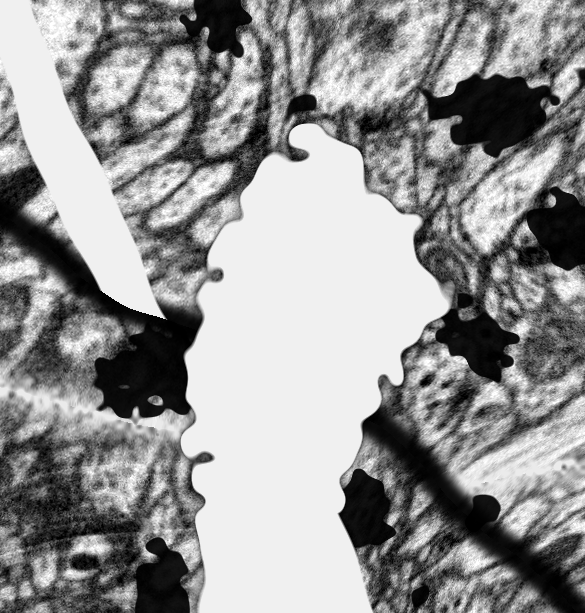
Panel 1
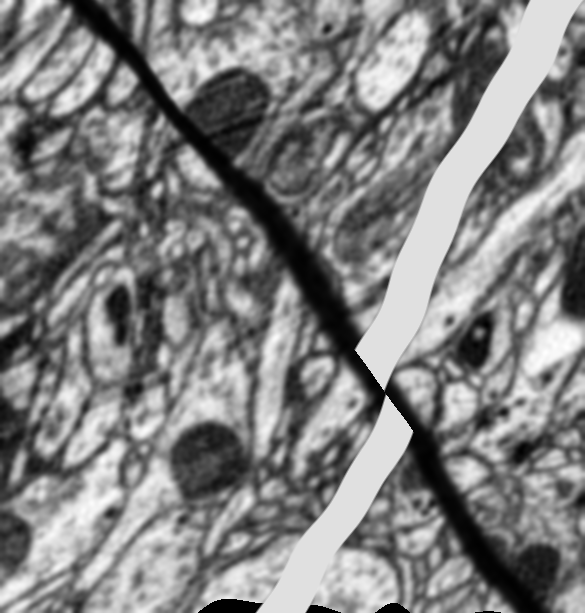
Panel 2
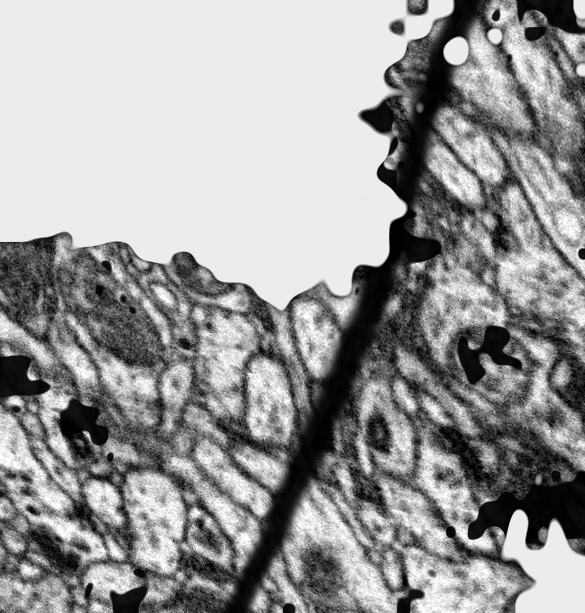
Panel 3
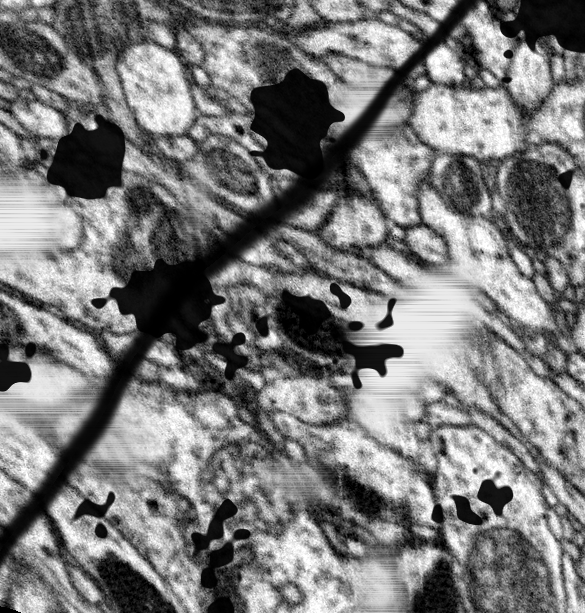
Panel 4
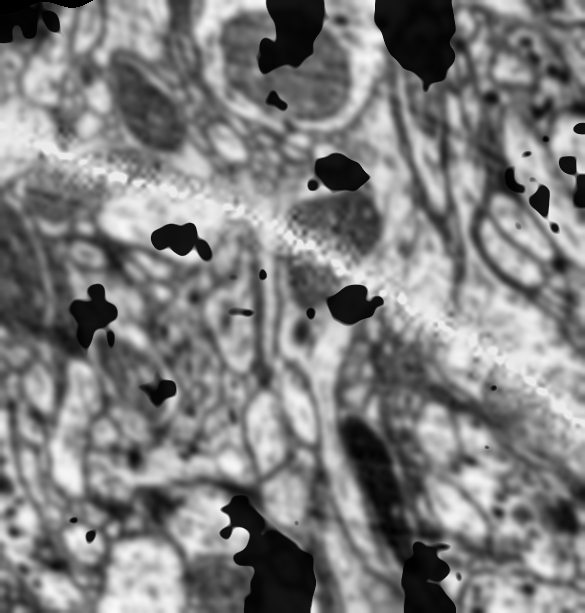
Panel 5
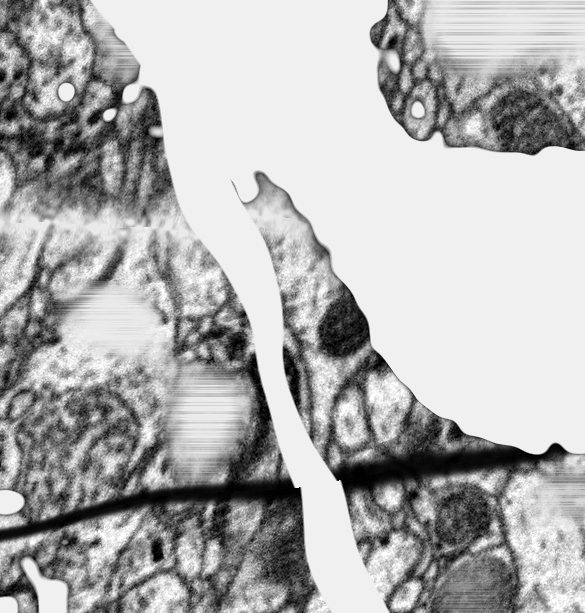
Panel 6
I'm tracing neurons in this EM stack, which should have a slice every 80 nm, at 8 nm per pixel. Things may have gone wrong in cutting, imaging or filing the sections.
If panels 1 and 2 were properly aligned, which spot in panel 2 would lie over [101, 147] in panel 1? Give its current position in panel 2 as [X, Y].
[15, 32]

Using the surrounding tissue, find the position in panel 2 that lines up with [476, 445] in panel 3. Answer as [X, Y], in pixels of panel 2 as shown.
[38, 344]

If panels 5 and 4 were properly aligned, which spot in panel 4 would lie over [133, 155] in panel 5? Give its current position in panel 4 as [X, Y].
[65, 38]

